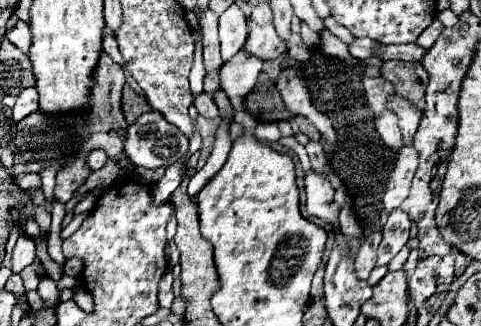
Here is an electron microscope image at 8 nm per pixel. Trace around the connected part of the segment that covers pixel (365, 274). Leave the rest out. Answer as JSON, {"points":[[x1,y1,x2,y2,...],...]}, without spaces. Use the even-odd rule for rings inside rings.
{"points":[[375,231,369,237,365,237,361,247,359,247,359,253,357,253,357,259,355,259,355,271,357,271,357,277,363,279,363,281,369,279,371,271,377,265,379,243,381,243,381,231]]}

